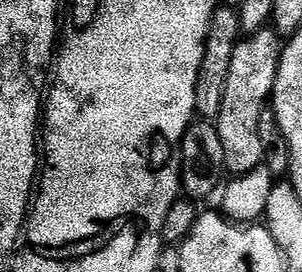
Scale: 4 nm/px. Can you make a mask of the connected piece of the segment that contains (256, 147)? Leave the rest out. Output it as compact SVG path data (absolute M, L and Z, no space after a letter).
M267 27L243 36L232 51L232 68L228 71L228 87L224 87L224 103L216 118L220 144L224 147L226 173L243 177L263 168L264 143L260 143L260 121L274 95L278 64L284 48L283 38Z

